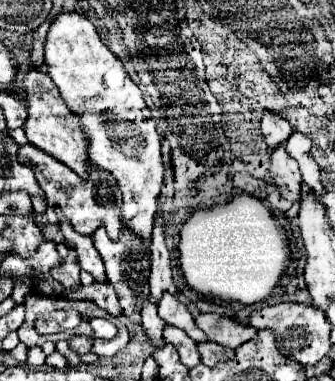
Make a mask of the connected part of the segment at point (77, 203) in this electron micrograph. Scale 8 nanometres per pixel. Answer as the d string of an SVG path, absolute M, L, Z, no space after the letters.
M24 145L18 149L18 157L22 159L22 163L30 163L34 167L34 173L38 175L38 183L46 193L46 199L50 205L60 205L68 217L68 221L72 223L72 227L78 233L84 235L92 235L96 231L96 227L104 225L108 235L112 239L118 239L120 229L122 229L122 221L120 221L120 207L122 207L122 193L118 183L114 183L114 175L110 171L102 171L100 167L86 163L88 169L88 179L76 175L70 167L66 167L64 163L60 163L58 159L54 159L52 155L48 155L46 151L34 147L34 145Z

